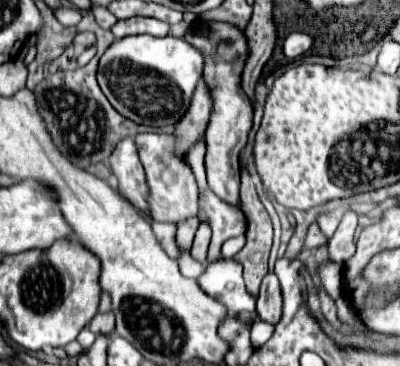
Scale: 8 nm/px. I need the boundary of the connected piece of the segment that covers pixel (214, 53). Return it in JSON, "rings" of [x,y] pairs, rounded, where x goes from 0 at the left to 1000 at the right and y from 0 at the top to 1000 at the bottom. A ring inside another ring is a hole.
{"rings":[[[518,60],[463,98],[513,153],[513,219],[533,262],[533,317],[518,350],[513,464],[523,514],[578,563],[603,563],[598,546],[598,421],[618,393],[618,366],[633,339],[633,290],[603,240],[603,197],[618,148],[618,109],[603,82],[558,60]]]}

